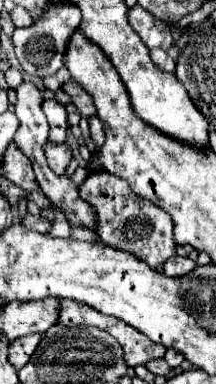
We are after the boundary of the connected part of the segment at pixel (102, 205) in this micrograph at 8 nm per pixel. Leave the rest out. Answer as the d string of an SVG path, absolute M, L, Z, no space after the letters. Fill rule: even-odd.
M89 173L89 177L79 187L79 195L97 209L99 217L97 235L101 237L103 243L133 253L153 269L163 265L175 253L177 243L173 239L171 217L151 201L137 197L129 189L127 181L113 177L111 173Z

